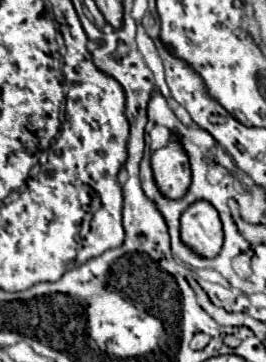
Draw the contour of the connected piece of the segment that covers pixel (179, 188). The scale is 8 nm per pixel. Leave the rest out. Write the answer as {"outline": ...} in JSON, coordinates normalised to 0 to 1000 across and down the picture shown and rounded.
{"outline":[[[665,373],[643,395],[568,428],[568,467],[598,528],[628,550],[680,550],[718,511],[718,467],[703,423],[688,417]]]}

